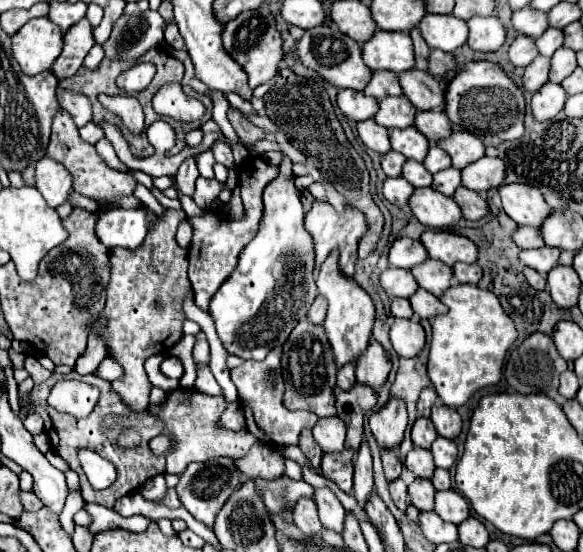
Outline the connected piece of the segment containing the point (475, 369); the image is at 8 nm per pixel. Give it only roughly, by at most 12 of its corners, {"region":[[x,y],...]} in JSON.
{"region":[[457,284],[427,372],[457,408],[501,380],[517,338],[489,290]]}

